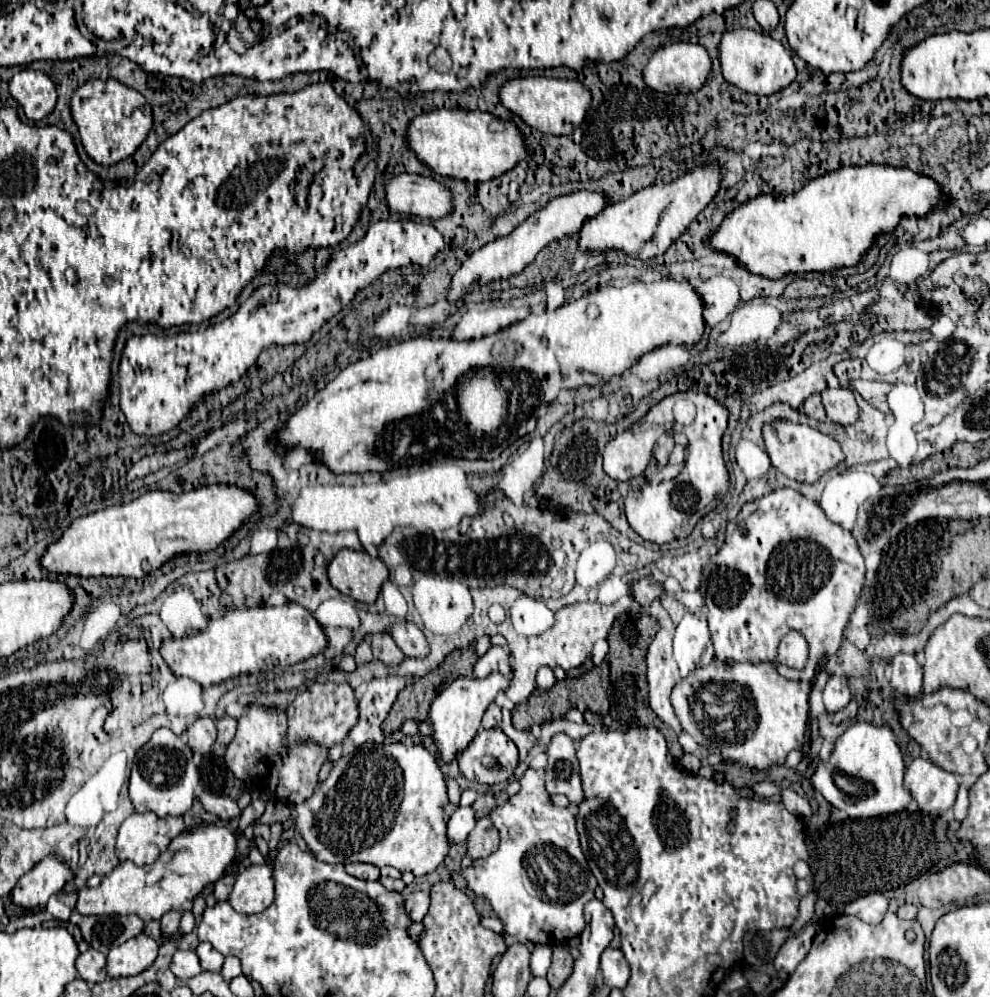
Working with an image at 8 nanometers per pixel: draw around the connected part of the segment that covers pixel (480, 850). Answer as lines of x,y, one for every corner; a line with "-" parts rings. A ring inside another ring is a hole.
489,817
479,819
475,829
467,837
467,855
471,859
487,857
495,851
495,845
499,845
499,833
491,825
491,819

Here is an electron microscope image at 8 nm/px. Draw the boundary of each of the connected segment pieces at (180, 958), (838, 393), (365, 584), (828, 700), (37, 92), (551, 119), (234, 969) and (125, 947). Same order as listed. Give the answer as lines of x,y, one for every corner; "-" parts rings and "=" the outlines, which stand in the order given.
177,951
171,961
171,971
179,979
191,979
201,973
201,963
195,951
=
825,389
821,393
823,397
823,405
825,405
825,411
827,411
827,417
833,421
833,423
839,423
839,425
853,425
859,417
859,407
855,403
855,397
853,397
853,391
851,389
=
341,549
327,573
335,589
367,605
375,603
383,581
389,577
389,569
379,557
373,559
369,553
353,549
=
829,677
825,689
823,689
823,703
827,713
837,713
841,709
847,707
847,703
851,701
851,693
847,687
847,679
845,677
=
23,69
9,81
9,93
23,107
25,115
33,121
49,115
57,103
55,83
43,73
33,69
=
525,77
511,79
503,85
501,103
517,113
527,125
551,135
571,135
573,129
585,119
591,107
591,93
579,79
551,79
551,77
=
229,955
229,957
225,959
225,965
223,965
223,969
221,969
221,975
225,977
225,981
241,975
241,963
239,963
239,959
233,957
233,955
=
139,933
135,939
113,947
107,953
107,975
113,979
139,975
157,959
159,945
149,935

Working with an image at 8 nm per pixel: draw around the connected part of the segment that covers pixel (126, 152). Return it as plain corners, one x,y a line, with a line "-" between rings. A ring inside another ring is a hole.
91,79
83,83
71,97
71,115
79,127
85,151
95,163
105,167
131,157
153,125
151,107
145,97
117,79

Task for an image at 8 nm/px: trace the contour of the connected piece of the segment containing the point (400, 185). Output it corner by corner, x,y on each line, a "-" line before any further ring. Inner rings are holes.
401,173
387,183
385,203
395,213
441,219
453,209
451,191
433,177

